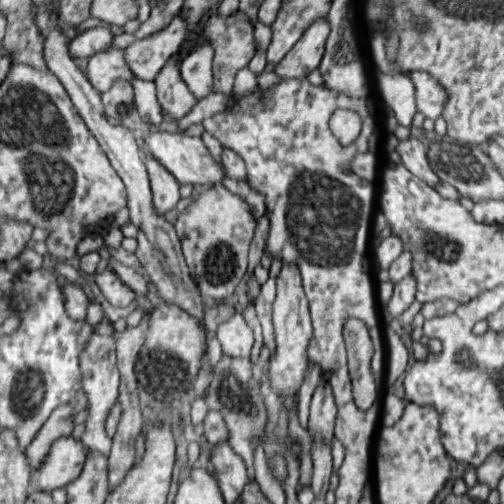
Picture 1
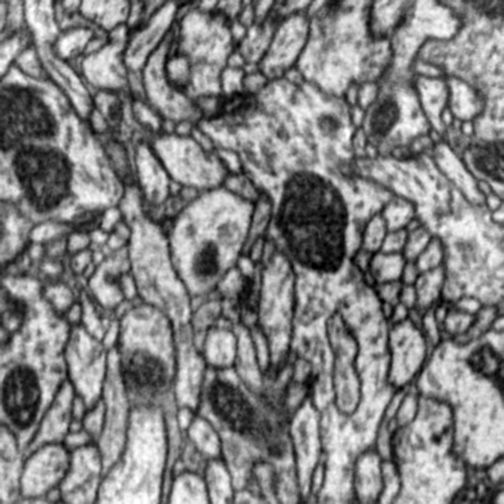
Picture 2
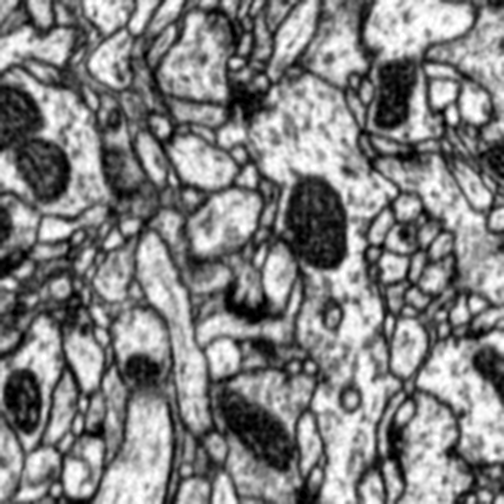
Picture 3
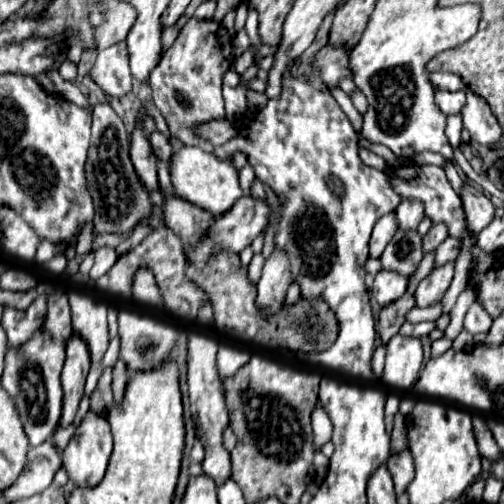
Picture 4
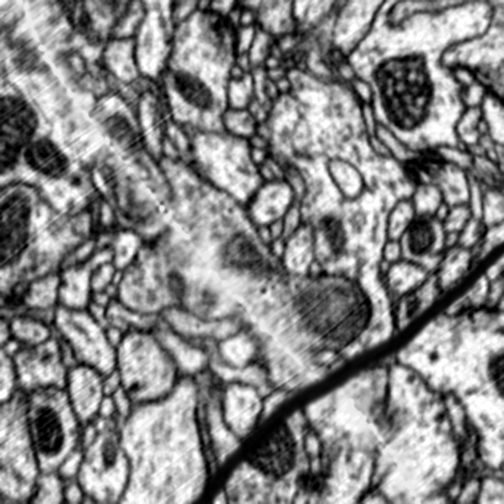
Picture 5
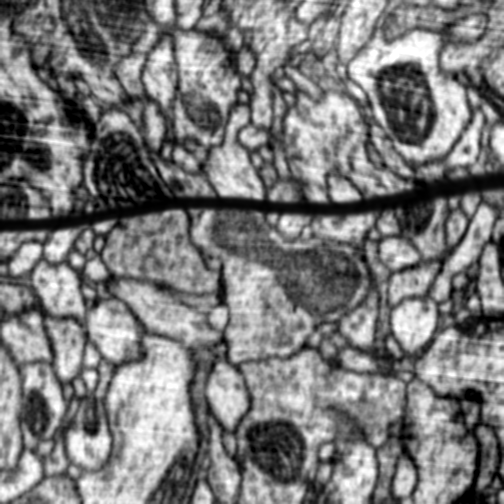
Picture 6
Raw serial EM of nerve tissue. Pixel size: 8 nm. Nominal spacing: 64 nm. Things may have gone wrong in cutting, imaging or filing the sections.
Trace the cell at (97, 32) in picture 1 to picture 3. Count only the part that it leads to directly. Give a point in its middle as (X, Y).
(25, 44)

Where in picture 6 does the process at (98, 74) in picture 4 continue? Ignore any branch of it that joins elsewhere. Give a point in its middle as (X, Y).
(130, 72)

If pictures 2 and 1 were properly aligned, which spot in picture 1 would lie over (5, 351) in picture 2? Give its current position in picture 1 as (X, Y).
(13, 351)

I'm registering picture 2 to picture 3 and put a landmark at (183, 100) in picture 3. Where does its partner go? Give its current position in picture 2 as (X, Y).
(183, 100)

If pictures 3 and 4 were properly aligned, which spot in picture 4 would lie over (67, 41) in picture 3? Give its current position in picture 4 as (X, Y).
(64, 47)

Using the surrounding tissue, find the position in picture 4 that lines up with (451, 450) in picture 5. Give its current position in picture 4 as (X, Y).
(474, 453)

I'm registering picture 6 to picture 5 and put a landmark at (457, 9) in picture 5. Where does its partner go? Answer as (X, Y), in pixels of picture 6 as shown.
(454, 17)

